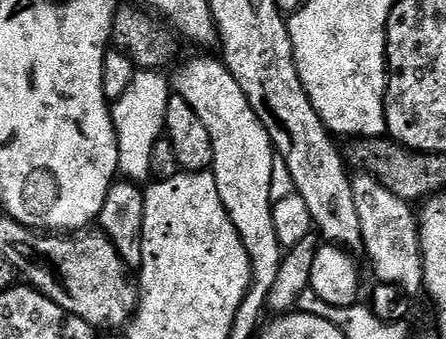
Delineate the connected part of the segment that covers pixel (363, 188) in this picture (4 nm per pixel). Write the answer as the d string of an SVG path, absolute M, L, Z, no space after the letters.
M366 174L356 175L352 179L351 189L353 202L357 206L357 218L361 218L361 248L367 251L367 260L375 271L375 280L380 284L392 284L408 298L415 298L418 292L424 291L425 278L416 209L381 186L379 180Z

